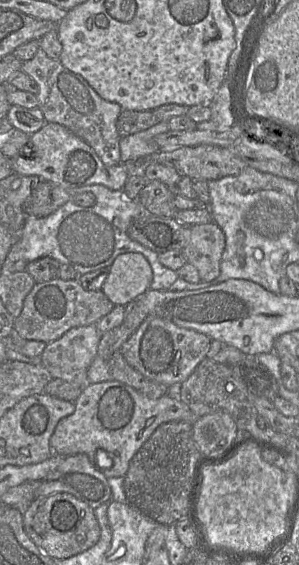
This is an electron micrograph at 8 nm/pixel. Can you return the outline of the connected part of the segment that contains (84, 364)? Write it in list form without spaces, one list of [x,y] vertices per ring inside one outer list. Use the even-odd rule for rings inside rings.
[[[96,325],[72,328],[61,338],[46,345],[39,362],[52,379],[62,379],[74,386],[86,387],[87,371],[102,335]]]

